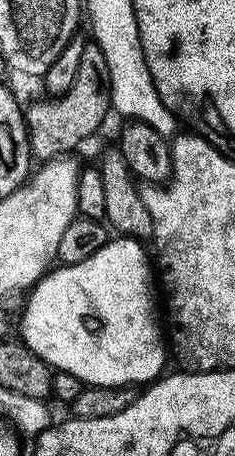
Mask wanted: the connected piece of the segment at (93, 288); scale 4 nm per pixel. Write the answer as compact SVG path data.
M111 239L93 255L85 258L84 261L79 261L76 265L60 264L58 267L52 268L46 275L40 277L38 283L26 294L26 297L28 296L27 301L25 297L25 304L21 309L23 318L19 321L20 335L18 334L18 336L21 338L22 344L26 345L29 351L36 353L46 365L50 365L52 370L64 369L65 372L72 373L77 380L83 381L79 383L86 383L88 386L139 387L144 383L154 382L164 372L164 370L162 371L163 364L166 363L167 357L169 361L169 349L165 344L164 334L162 337L155 330L155 321L151 318L151 273L153 277L153 265L152 262L151 265L147 262L147 253L139 245L142 244L135 239Z

